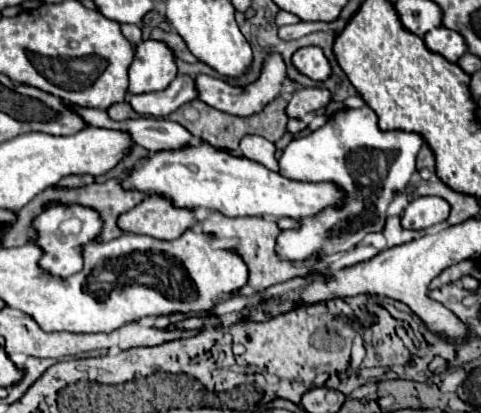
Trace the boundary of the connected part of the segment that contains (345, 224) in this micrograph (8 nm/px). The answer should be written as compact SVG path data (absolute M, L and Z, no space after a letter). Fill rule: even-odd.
M363 105L361 109L343 109L329 117L323 127L305 137L293 139L279 159L279 173L295 181L337 183L347 193L347 199L343 209L325 209L321 215L301 219L299 229L281 231L277 239L277 255L303 263L317 253L327 257L351 249L359 245L367 233L381 231L387 205L409 183L423 143L425 141L419 133L381 131L377 125L377 113L369 105Z

